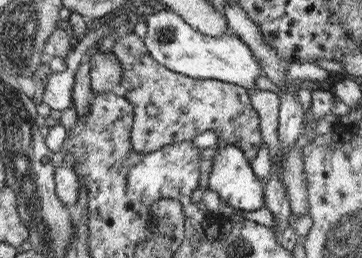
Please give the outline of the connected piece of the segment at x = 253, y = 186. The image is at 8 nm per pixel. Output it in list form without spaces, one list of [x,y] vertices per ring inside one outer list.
[[[236,146],[218,149],[212,157],[207,188],[216,192],[222,203],[237,210],[251,212],[264,206],[264,187]]]

